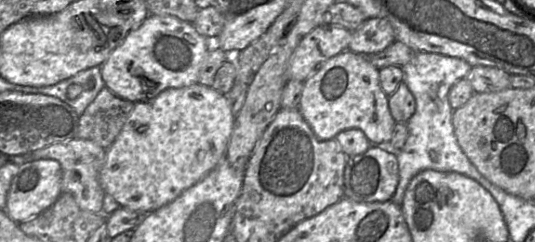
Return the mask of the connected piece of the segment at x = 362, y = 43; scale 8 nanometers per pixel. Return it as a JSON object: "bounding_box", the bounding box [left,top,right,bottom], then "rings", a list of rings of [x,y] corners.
{"bounding_box":[348,18,395,56],"rings":[[[367,18],[351,32],[348,50],[356,54],[370,56],[385,50],[395,41],[395,32],[388,20]]]}

